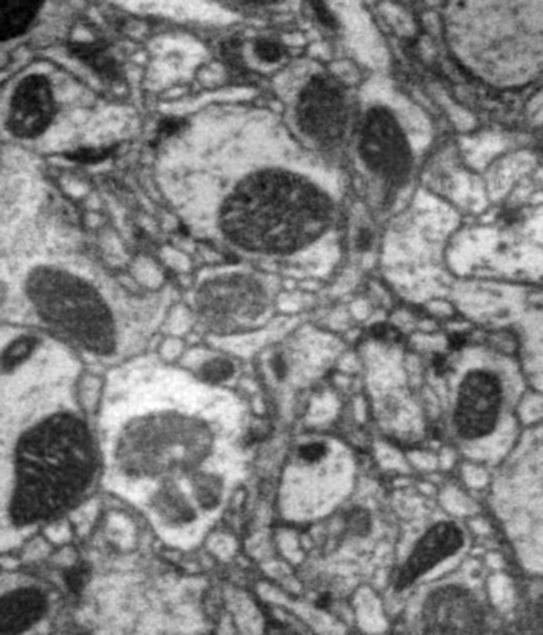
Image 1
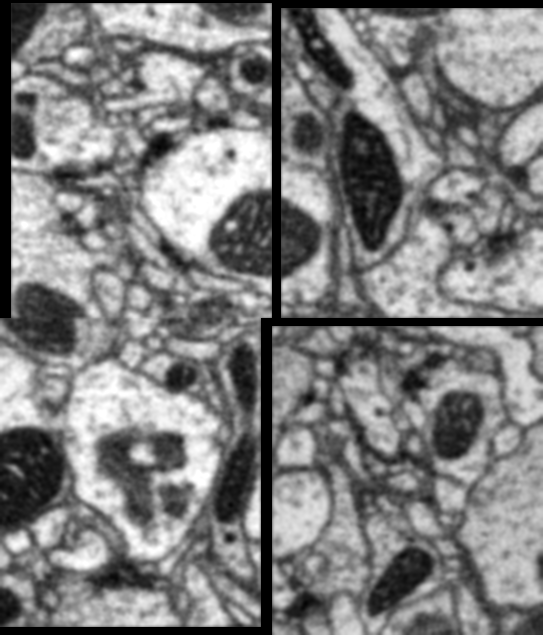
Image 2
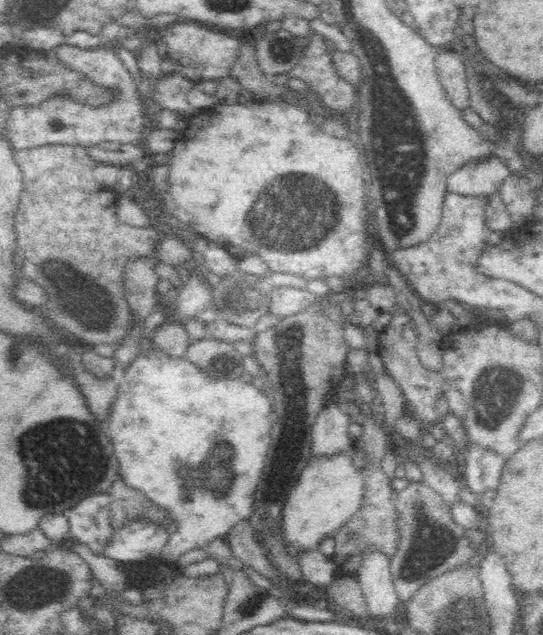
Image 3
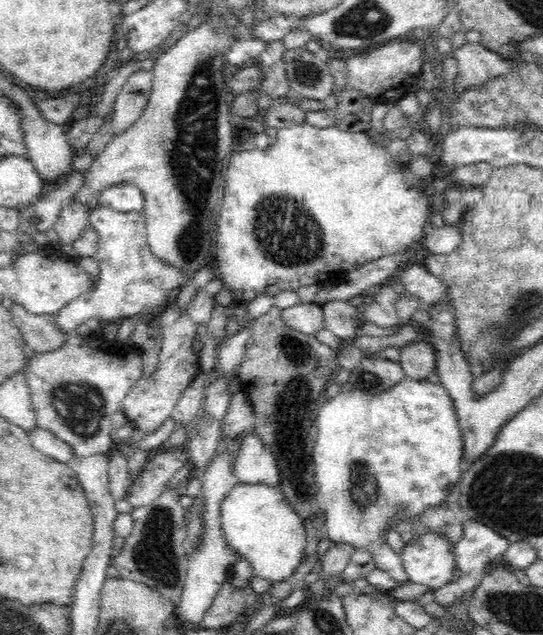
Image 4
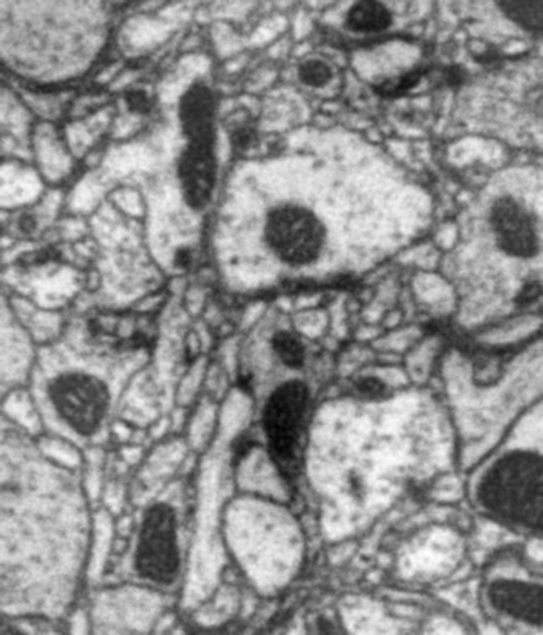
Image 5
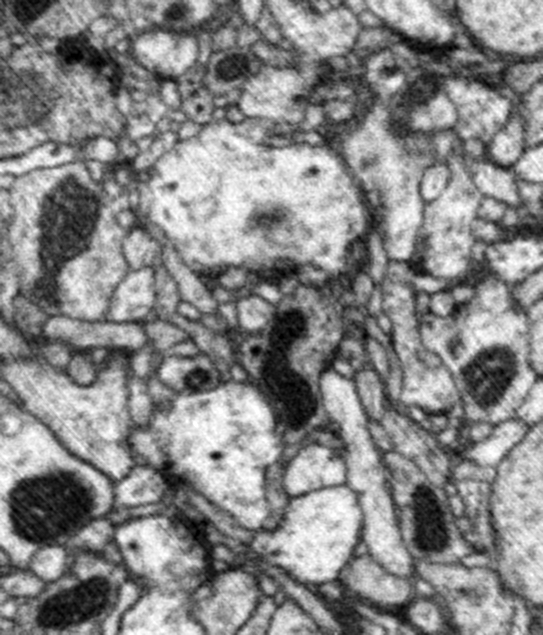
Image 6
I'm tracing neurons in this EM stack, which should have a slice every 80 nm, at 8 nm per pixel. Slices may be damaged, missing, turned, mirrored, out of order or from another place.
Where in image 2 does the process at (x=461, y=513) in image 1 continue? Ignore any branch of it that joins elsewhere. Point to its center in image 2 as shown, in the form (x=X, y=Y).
(x=424, y=520)

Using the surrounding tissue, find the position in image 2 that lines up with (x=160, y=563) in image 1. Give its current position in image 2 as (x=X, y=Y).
(x=127, y=570)

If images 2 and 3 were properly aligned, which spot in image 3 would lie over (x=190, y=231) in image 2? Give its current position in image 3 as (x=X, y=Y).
(x=220, y=207)

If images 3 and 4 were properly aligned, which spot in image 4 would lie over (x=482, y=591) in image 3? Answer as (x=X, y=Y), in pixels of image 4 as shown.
(x=99, y=599)

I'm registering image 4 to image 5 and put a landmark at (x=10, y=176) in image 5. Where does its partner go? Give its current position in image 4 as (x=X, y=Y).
(x=12, y=180)

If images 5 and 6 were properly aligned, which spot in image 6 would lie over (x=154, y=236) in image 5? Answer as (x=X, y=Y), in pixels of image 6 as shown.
(x=416, y=214)

